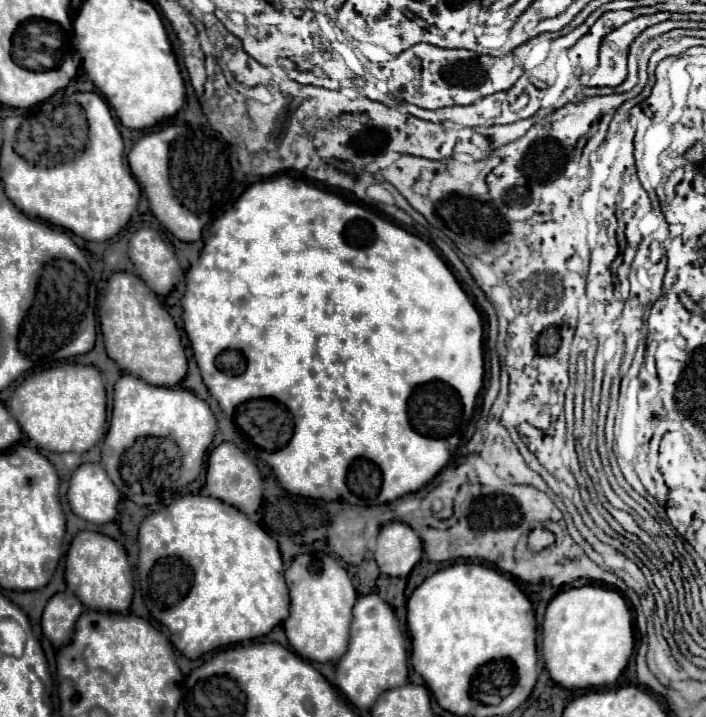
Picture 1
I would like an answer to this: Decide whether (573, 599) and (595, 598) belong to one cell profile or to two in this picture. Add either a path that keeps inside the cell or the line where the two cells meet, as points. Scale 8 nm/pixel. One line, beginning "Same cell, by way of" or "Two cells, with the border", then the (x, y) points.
Same cell, by way of (584, 599)

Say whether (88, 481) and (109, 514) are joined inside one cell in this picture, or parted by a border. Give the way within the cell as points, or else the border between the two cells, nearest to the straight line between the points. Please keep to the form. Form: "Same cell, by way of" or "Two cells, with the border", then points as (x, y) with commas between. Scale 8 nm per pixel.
Same cell, by way of (94, 492), (93, 503), (103, 516)

